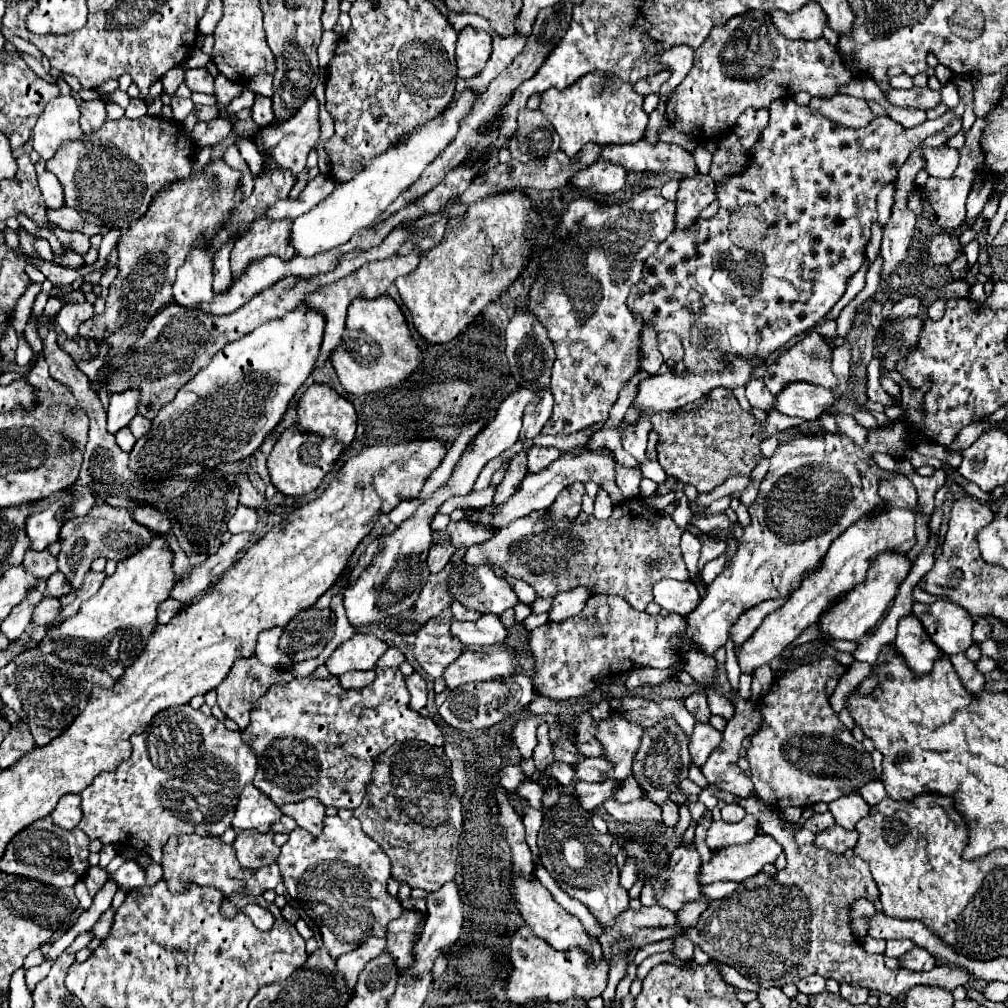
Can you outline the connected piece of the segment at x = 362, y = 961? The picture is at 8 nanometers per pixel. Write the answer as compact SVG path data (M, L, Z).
M375 938L375 940L363 942L359 948L351 950L351 952L339 956L339 958L337 958L337 970L339 970L339 972L343 974L343 978L347 980L347 986L353 988L355 982L357 982L357 976L359 976L359 972L365 968L365 964L367 964L371 958L383 954L385 950L387 950L385 938Z

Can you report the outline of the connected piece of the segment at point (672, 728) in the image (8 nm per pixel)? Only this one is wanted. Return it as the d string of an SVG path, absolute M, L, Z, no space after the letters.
M665 720L663 724L657 724L655 728L649 728L643 732L643 744L641 744L641 750L637 752L635 764L633 764L633 776L643 786L647 796L663 808L663 822L671 828L679 822L679 806L669 798L671 792L667 788L677 788L679 782L685 780L685 776L687 776L689 762L691 762L687 744L689 742L687 742L685 734L681 732L681 728L677 726L677 722Z

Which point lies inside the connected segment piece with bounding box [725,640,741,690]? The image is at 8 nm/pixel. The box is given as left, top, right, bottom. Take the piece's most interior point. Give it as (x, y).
(733, 670)

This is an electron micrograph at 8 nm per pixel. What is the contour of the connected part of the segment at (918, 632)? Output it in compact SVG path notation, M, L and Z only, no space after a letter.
M911 614L899 620L895 646L909 670L919 676L931 674L933 664L945 656L943 650L931 642L923 624L919 624L919 620Z

